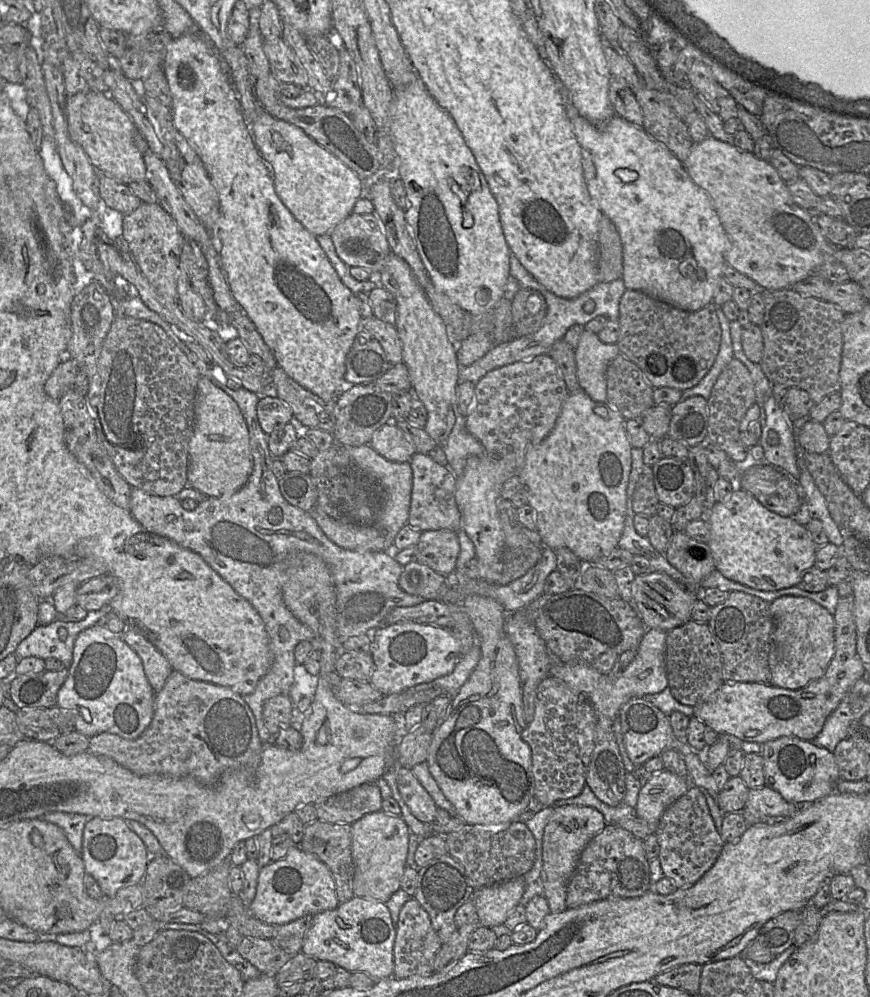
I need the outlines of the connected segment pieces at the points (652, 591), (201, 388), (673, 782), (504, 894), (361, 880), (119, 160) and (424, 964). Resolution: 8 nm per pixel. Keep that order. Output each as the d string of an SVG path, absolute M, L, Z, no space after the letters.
M654 571L635 576L631 604L647 629L657 628L668 632L691 620L691 612L699 596L700 593L689 590L667 574Z
M207 378L197 383L194 427L188 445L188 486L205 496L230 496L241 489L253 470L248 426L238 404Z
M666 770L653 775L642 784L635 806L636 817L658 824L664 811L691 786L688 777L680 777Z
M517 877L473 890L473 902L481 926L493 928L504 924L510 911L521 901L526 884Z
M384 811L366 814L351 825L352 858L354 865L354 896L386 903L399 890L408 854L410 830L401 815L390 815Z
M91 89L69 95L65 112L71 139L83 148L94 168L126 185L146 180L143 153L133 141L138 130L128 114L109 95Z
M412 897L402 906L399 913L393 951L394 971L392 977L404 979L411 976L431 975L435 956L441 944L437 933L431 925L428 914Z

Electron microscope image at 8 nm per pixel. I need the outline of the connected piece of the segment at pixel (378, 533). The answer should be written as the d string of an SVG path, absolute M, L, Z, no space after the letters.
M370 444L348 446L348 453L355 466L372 476L383 491L383 505L375 522L368 526L360 526L350 522L341 522L326 515L315 508L313 517L327 535L327 537L342 548L353 551L386 551L393 549L394 540L408 523L411 492L413 484L412 469L409 462L392 462L380 455Z

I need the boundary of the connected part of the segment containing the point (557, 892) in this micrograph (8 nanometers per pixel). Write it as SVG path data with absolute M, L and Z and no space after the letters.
M566 805L553 810L543 832L542 871L543 897L551 914L567 910L566 895L569 881L587 844L605 827L603 815L591 807Z

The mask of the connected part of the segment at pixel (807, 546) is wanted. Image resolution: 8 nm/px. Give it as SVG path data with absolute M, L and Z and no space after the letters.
M733 491L707 510L710 530L708 546L716 569L727 579L761 591L776 591L796 586L802 574L814 566L818 546L806 527L792 517L768 510L749 492Z

